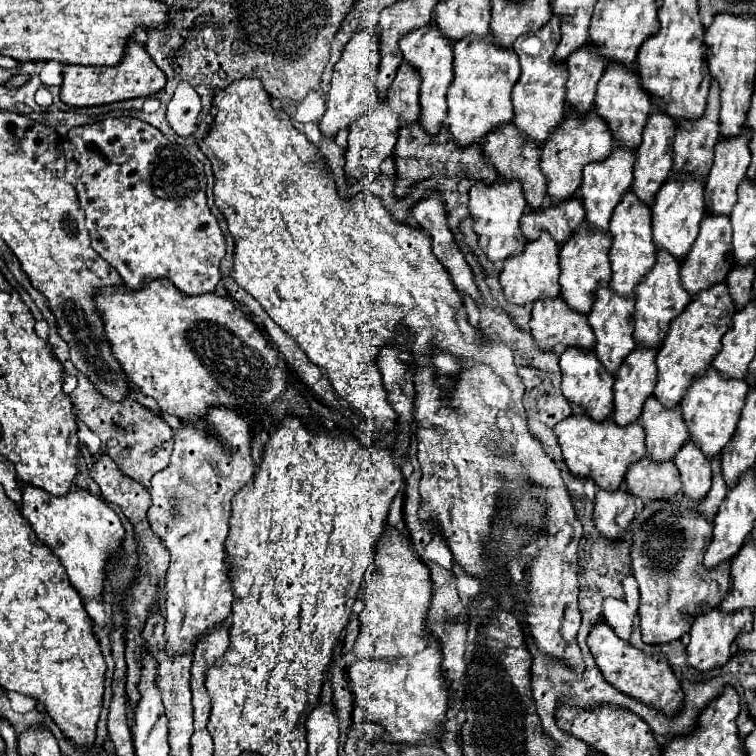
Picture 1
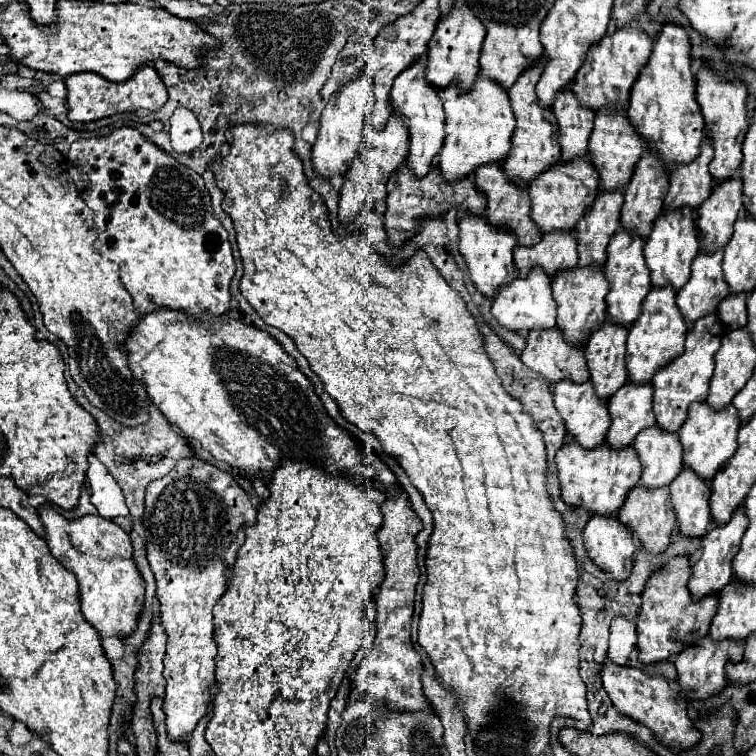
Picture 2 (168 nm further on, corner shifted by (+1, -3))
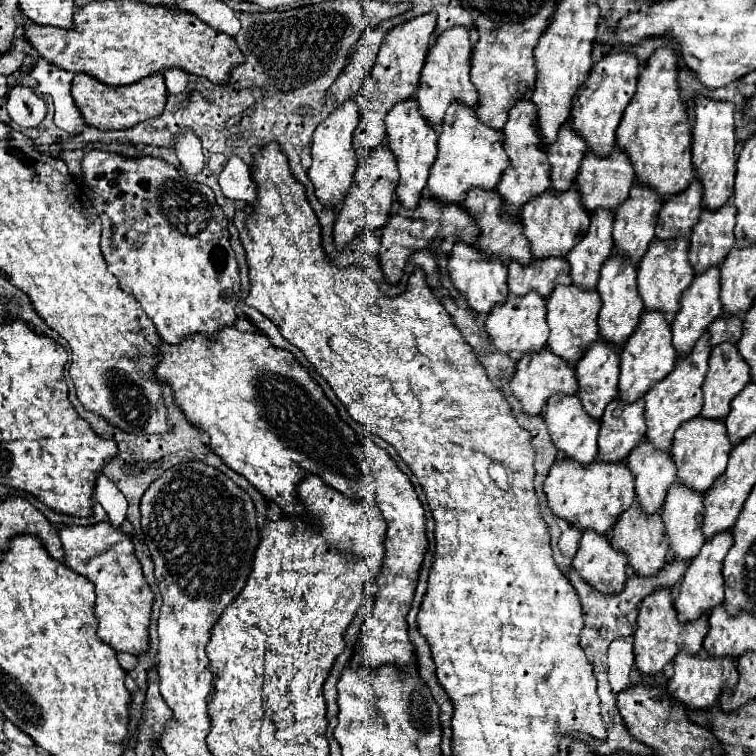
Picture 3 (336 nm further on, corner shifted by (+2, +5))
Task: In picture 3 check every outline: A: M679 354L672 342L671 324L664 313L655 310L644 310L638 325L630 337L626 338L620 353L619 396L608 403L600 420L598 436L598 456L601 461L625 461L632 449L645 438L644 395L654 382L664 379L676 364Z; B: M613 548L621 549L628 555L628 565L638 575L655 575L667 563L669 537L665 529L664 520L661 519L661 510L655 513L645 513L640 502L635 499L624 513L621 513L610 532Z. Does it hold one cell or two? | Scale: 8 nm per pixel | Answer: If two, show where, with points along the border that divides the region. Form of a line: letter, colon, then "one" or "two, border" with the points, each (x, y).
A: two, border (619, 396), (628, 402), (642, 398)
B: one

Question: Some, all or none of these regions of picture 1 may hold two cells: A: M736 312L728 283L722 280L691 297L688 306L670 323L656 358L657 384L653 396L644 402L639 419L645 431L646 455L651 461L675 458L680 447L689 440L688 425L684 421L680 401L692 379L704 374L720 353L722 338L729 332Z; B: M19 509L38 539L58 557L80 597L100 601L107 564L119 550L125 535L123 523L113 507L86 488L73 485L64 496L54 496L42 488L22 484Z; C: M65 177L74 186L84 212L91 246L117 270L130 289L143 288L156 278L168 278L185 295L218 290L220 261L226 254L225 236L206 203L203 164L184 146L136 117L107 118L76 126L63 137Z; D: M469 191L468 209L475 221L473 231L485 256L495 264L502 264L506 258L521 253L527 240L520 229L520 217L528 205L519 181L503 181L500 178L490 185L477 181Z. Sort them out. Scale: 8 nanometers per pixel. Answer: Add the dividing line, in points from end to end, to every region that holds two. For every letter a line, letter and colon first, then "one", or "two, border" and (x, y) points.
A: two, border (653, 396), (666, 406), (679, 403)
B: one
C: one
D: one

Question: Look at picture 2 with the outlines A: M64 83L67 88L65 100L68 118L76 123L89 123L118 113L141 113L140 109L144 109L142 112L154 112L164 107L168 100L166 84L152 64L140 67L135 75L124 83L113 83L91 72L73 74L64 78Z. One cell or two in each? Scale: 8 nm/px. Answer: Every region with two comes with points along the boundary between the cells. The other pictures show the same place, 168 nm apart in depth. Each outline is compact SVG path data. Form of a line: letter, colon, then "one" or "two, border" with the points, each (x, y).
A: one

